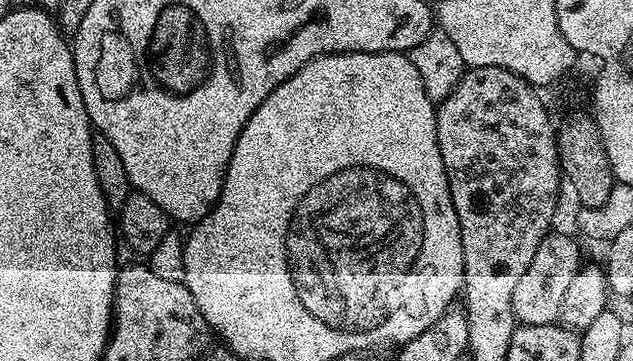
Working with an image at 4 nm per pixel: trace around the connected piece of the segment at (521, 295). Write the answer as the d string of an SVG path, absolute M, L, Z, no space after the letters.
M550 232L539 244L535 260L527 267L527 272L515 287L515 297L511 300L518 323L522 326L531 324L554 324L560 319L560 305L566 295L570 281L583 265L581 250L573 238L565 234Z

